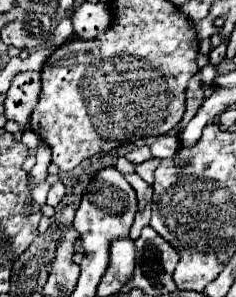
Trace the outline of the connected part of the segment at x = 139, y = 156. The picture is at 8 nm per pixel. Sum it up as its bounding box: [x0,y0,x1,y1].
[125,146,153,164]

